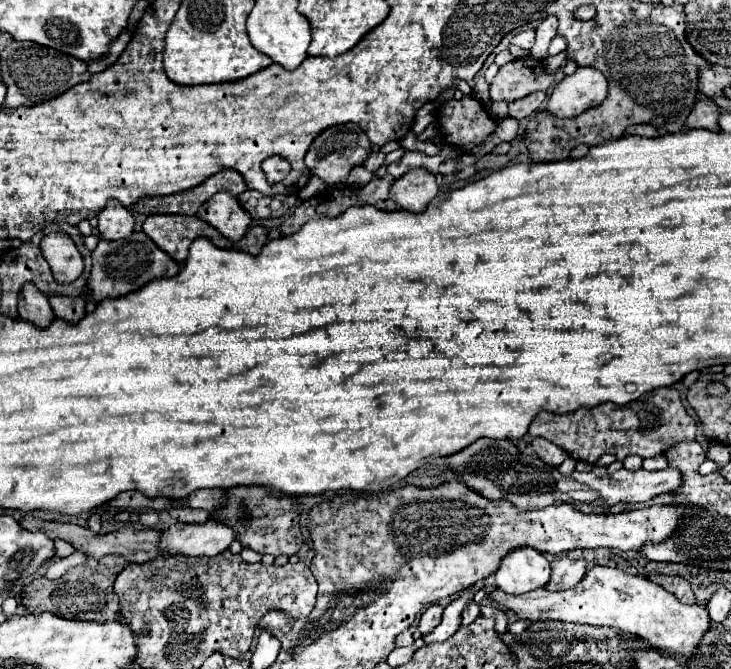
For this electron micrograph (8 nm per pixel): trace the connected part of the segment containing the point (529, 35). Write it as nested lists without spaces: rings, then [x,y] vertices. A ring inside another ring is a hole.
[[[534,29],[520,31],[518,35],[514,35],[510,39],[510,43],[516,45],[516,47],[522,47],[522,49],[532,49],[532,45],[534,45]]]

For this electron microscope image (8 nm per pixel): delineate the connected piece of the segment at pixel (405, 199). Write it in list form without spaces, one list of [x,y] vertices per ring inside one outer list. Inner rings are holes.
[[[412,169],[404,173],[400,179],[394,181],[390,199],[402,209],[420,213],[426,209],[426,205],[438,195],[438,185],[436,179],[430,171],[426,169]]]

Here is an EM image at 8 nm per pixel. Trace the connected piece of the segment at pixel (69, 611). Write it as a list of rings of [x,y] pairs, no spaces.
[[[120,555],[104,557],[96,563],[96,571],[90,569],[90,579],[86,573],[78,573],[78,579],[72,581],[72,573],[64,577],[64,587],[54,587],[52,581],[40,583],[40,579],[34,579],[30,585],[22,591],[22,605],[28,613],[44,613],[50,611],[64,619],[76,619],[76,621],[118,621],[118,595],[114,593],[114,579],[116,575],[128,565],[128,561]]]

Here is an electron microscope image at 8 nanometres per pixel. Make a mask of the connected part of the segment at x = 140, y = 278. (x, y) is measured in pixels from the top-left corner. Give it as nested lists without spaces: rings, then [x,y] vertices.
[[[134,231],[128,239],[118,239],[118,241],[100,239],[96,249],[92,251],[92,273],[88,277],[86,287],[90,289],[94,301],[102,301],[108,297],[120,297],[132,293],[154,277],[172,277],[178,271],[180,265],[172,261],[172,257],[166,251],[156,247],[156,243],[148,239],[148,235]]]

